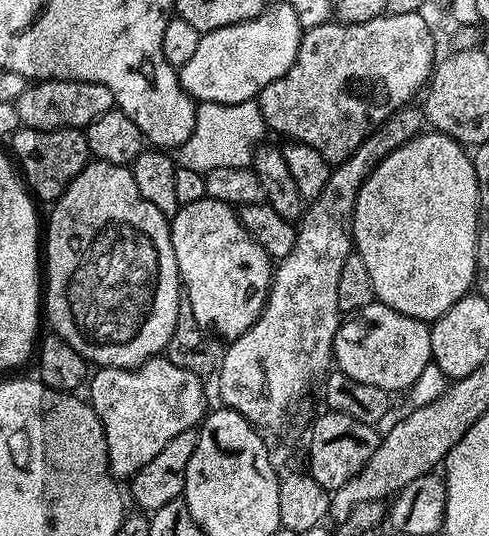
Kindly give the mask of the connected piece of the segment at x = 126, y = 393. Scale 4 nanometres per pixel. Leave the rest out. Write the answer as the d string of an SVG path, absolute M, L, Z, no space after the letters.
M165 357L148 359L139 367L100 366L95 372L89 379L89 387L91 383L89 402L97 413L105 433L107 466L119 481L130 480L131 476L137 474L142 467L149 465L149 461L153 461L153 457L157 457L157 453L161 453L161 449L165 449L165 445L169 445L169 441L173 441L177 433L198 428L209 407L207 395L203 392L204 380L198 375L189 373L189 369L173 365Z

